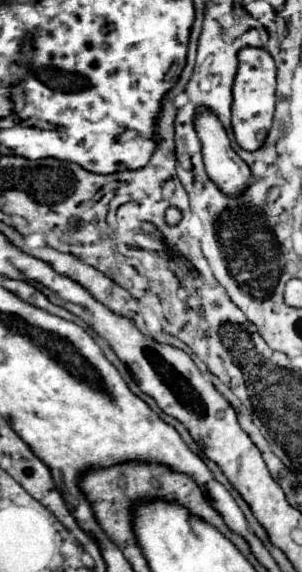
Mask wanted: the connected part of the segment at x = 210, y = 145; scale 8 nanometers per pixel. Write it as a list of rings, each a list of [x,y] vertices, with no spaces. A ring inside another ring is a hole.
[[[199,108],[195,112],[195,118],[193,118],[193,126],[195,126],[195,132],[201,140],[201,154],[203,154],[203,162],[205,162],[205,170],[209,174],[209,178],[219,184],[219,188],[223,188],[223,192],[231,192],[231,196],[237,196],[239,192],[243,192],[247,188],[247,180],[249,180],[249,168],[247,164],[233,152],[231,144],[229,144],[229,138],[227,138],[227,132],[223,128],[223,124],[219,122],[219,118],[213,114],[213,110],[209,108]]]

